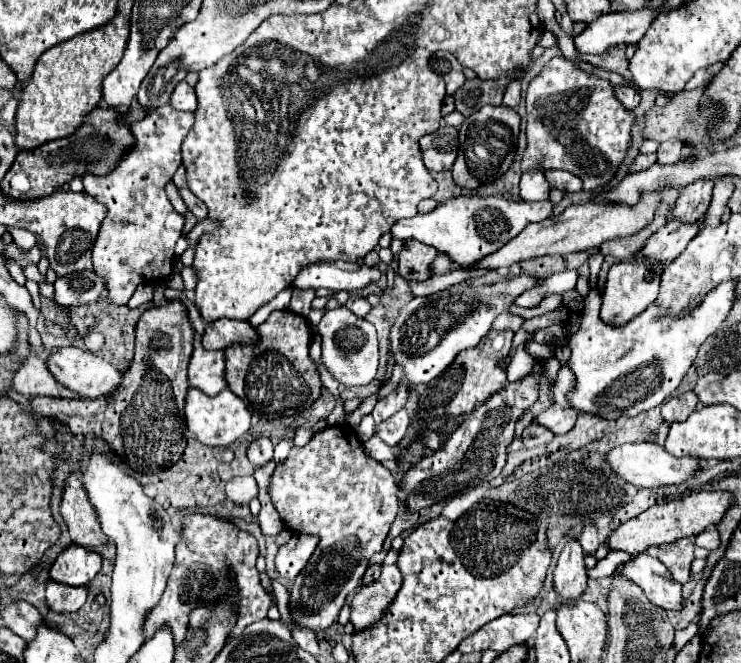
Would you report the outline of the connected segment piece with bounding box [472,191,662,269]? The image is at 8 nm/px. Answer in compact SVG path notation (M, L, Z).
M662 191L648 193L642 197L642 201L634 207L628 205L604 205L604 203L580 203L570 205L562 215L548 217L546 221L528 225L518 237L508 241L502 249L496 253L490 253L488 257L482 257L472 267L474 269L498 269L498 267L510 267L512 263L520 263L532 257L540 255L568 255L576 251L588 251L592 247L602 245L604 241L610 241L614 237L628 237L642 227L646 227L652 221L652 215L656 213L656 207L662 199Z

